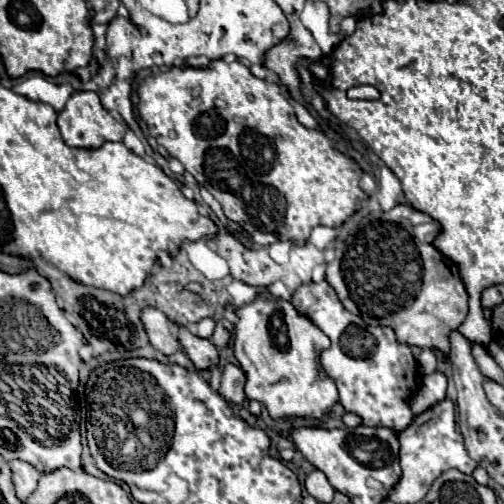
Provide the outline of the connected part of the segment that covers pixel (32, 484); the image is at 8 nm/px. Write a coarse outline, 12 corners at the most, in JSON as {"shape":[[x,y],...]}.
{"shape":[[20,459],[12,461],[16,495],[26,499],[36,489],[40,471]]}

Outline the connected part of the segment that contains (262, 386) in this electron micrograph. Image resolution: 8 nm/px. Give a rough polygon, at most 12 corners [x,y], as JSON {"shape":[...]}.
{"shape":[[284,299],[236,307],[245,394],[270,417],[338,401],[328,337]]}

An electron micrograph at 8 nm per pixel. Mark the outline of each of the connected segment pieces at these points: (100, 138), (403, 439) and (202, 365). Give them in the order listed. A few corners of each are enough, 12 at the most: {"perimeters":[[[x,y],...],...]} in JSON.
{"perimeters":[[[92,91],[58,113],[66,145],[96,149],[122,141],[126,127]],[[450,399],[398,433],[396,503],[418,503],[444,469],[478,467]],[[188,329],[178,341],[198,369],[218,363],[218,349]]]}

